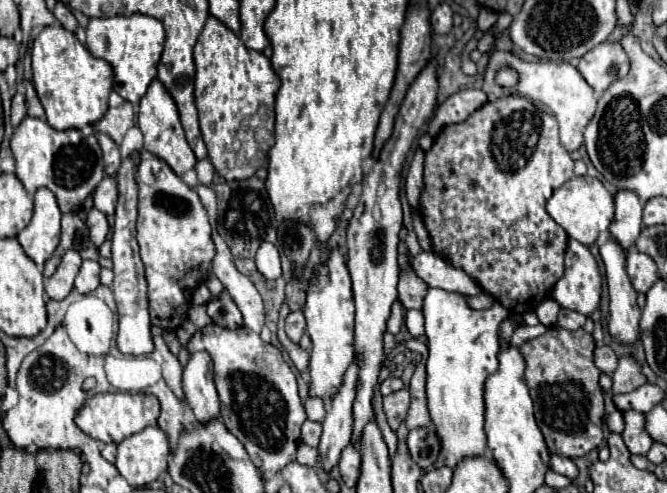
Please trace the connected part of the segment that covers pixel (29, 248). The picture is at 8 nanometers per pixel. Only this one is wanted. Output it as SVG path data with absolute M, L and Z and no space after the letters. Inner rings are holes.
M37 190L35 194L35 212L25 230L17 234L17 240L25 254L43 270L45 260L53 254L59 244L59 220L61 212L51 190Z

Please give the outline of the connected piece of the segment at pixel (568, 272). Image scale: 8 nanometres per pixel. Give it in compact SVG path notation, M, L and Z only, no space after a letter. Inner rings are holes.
M569 240L565 252L565 274L553 288L553 300L567 310L587 316L599 306L599 298L601 274L593 254L581 242Z

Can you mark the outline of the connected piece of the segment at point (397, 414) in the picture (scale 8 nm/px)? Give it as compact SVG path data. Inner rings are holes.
M407 388L397 390L397 392L393 392L393 394L389 394L389 396L383 398L383 410L385 410L387 422L389 422L389 426L393 430L397 430L399 424L405 420L409 404L411 404L411 396L409 396Z

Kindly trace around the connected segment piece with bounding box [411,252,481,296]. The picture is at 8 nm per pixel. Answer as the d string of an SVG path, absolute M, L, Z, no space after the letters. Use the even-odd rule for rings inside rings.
M421 252L411 262L415 274L431 288L441 288L447 292L457 292L463 296L479 294L481 288L473 278L469 278L463 270L449 266L435 252Z

